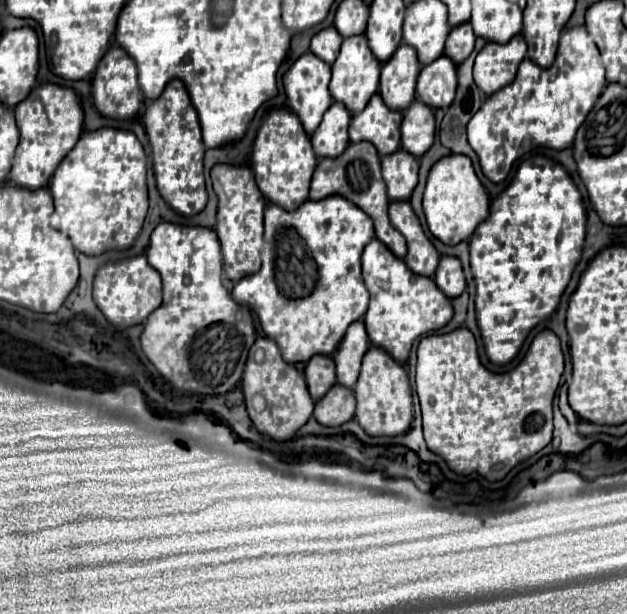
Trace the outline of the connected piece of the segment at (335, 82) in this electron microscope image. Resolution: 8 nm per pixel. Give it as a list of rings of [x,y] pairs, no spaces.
[[[364,35],[346,37],[340,49],[340,55],[332,65],[330,93],[334,101],[344,103],[350,113],[360,113],[370,101],[370,97],[378,91],[378,77],[380,77],[380,61],[372,55],[366,37]]]

